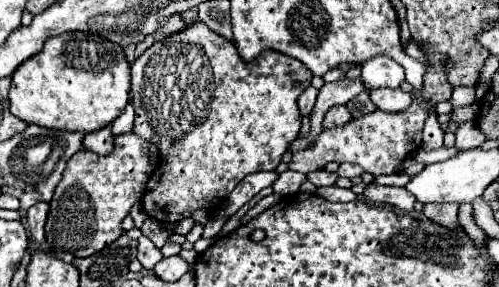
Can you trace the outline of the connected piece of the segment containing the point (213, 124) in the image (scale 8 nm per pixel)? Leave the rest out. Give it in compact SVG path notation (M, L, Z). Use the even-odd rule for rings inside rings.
M200 18L184 30L154 42L132 64L130 90L136 108L134 134L158 146L160 156L168 158L168 166L158 166L148 180L142 198L146 214L160 222L178 222L192 216L196 208L214 210L244 176L260 170L274 170L288 144L300 132L296 100L300 92L310 86L310 80L312 72L308 72L304 64L280 52L262 52L252 64L244 64L236 46L210 30Z

